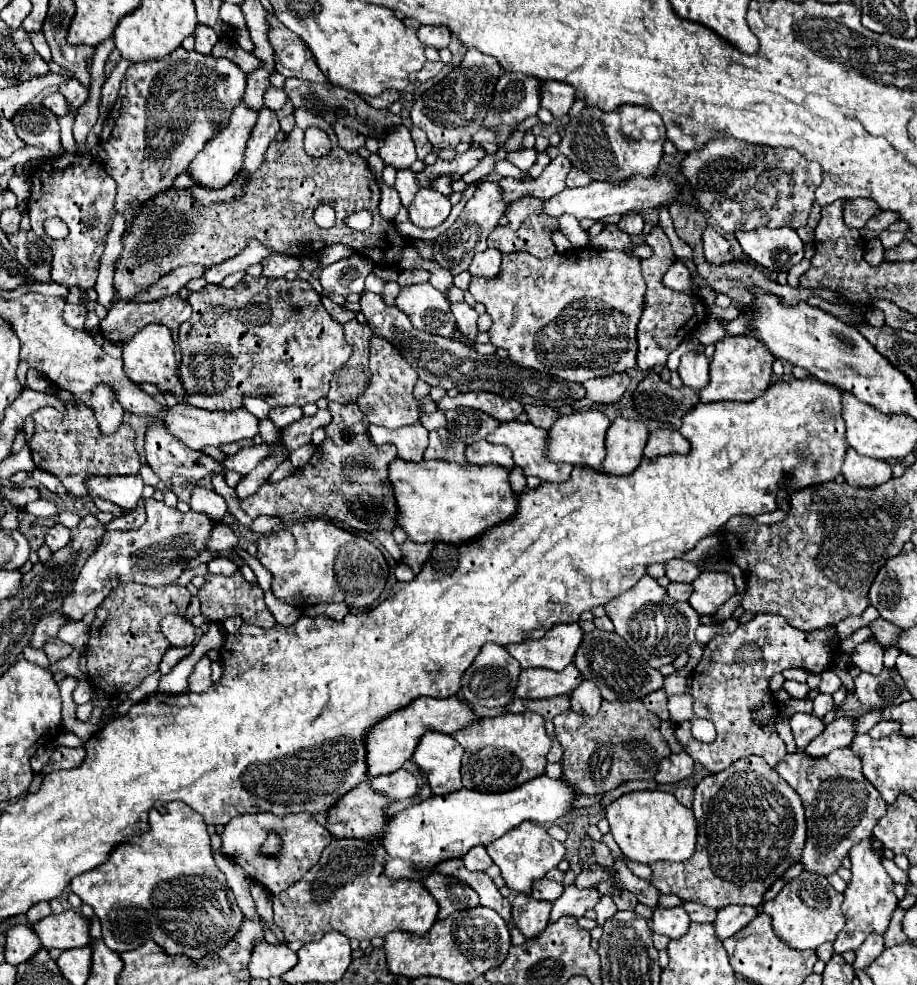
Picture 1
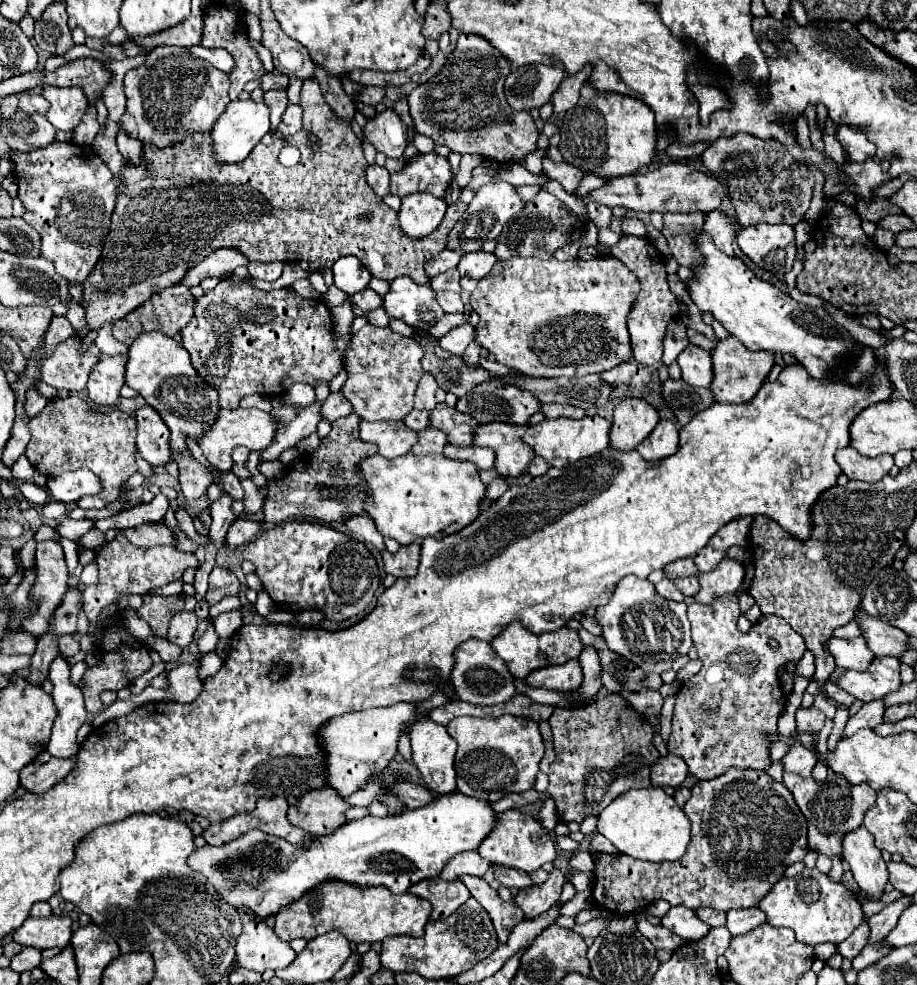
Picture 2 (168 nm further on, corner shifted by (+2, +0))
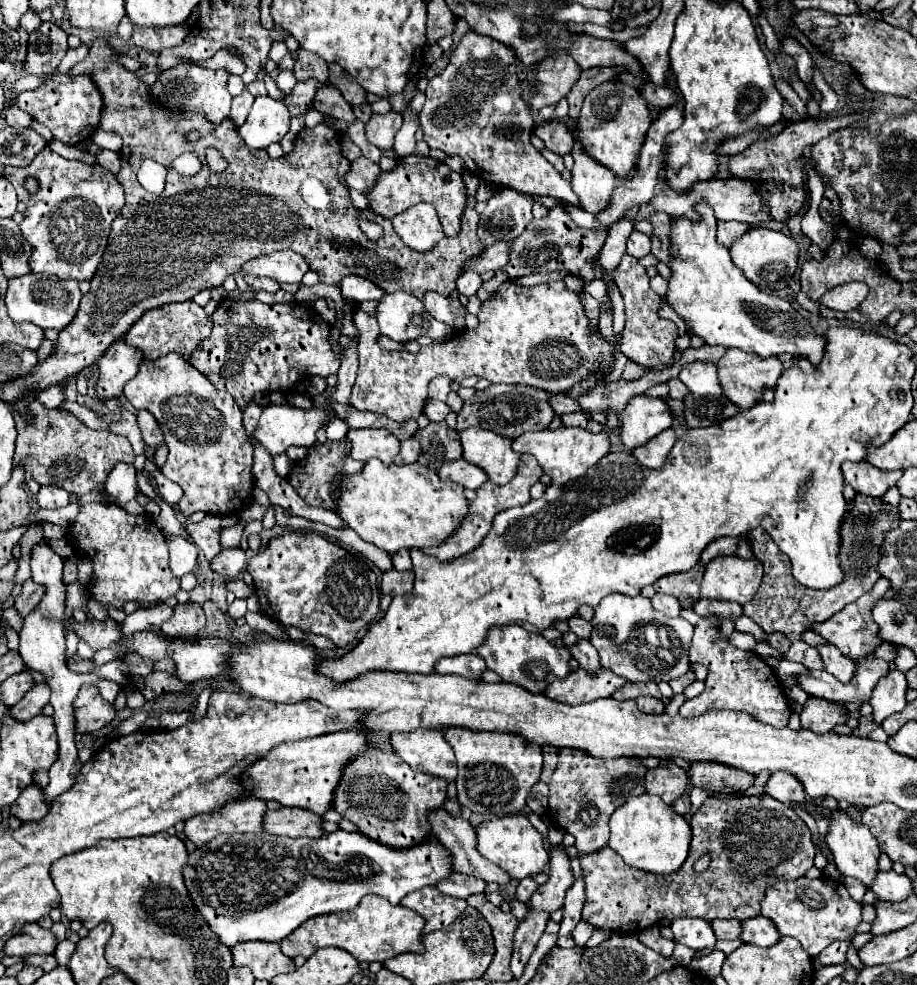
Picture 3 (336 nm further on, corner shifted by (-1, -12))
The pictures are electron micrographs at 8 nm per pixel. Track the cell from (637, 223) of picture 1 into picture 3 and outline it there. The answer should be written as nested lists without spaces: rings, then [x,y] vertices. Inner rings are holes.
[[[633,231],[627,241],[627,253],[635,259],[641,259],[641,257],[649,255],[649,251],[651,251],[651,239],[645,233]]]

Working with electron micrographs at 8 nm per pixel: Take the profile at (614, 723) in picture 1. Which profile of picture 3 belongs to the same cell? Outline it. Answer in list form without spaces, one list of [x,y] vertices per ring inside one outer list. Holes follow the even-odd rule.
[[[573,749],[559,751],[557,769],[549,781],[549,815],[563,831],[575,837],[579,855],[595,853],[607,845],[607,821],[611,813],[621,807],[627,797],[645,793],[645,773],[647,767],[641,763],[641,759],[619,757],[613,761],[601,761],[599,757],[589,757]]]

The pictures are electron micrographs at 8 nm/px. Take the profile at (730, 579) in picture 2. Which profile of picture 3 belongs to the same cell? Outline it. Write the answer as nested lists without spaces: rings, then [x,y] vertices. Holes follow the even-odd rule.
[[[737,555],[715,557],[709,561],[701,581],[703,599],[737,601],[745,605],[755,597],[763,579],[763,565],[757,557],[741,559]]]

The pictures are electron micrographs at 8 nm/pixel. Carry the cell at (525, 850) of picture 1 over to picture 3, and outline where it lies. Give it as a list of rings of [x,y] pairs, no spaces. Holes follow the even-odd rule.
[[[509,815],[481,823],[477,829],[477,851],[513,879],[541,873],[549,863],[549,853],[543,847],[543,835],[523,815]]]

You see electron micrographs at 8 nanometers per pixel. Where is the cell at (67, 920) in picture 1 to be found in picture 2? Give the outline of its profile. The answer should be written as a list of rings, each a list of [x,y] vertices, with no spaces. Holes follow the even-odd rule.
[[[50,915],[46,919],[28,917],[20,929],[14,931],[14,941],[20,945],[50,949],[50,947],[68,947],[72,939],[72,919]]]

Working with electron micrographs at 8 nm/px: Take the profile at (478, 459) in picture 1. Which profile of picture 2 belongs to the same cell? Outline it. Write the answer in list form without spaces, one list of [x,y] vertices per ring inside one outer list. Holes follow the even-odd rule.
[[[448,445],[444,449],[444,455],[450,457],[450,459],[458,459],[458,461],[472,461],[480,469],[492,469],[494,459],[496,459],[494,449],[488,449],[488,447],[456,447],[456,445]]]

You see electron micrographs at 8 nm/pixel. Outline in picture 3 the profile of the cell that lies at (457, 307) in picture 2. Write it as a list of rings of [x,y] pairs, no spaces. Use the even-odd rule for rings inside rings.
[[[425,293],[423,295],[423,305],[435,319],[447,323],[449,327],[453,327],[453,329],[463,329],[465,327],[467,309],[459,303],[459,299],[441,297],[437,293]]]

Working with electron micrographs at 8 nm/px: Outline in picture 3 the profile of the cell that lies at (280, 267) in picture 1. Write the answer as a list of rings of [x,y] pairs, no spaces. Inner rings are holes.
[[[245,275],[243,277],[247,281],[247,285],[253,289],[253,291],[269,291],[269,293],[275,293],[279,291],[279,283],[269,279],[269,277],[253,277],[253,275]]]

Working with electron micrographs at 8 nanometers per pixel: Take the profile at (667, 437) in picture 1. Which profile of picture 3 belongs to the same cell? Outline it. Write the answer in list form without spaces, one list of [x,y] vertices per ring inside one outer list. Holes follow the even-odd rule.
[[[665,429],[665,431],[661,431],[659,435],[655,435],[651,441],[647,441],[645,445],[635,447],[635,449],[633,449],[633,455],[635,455],[643,465],[647,465],[647,467],[651,467],[651,469],[659,469],[659,467],[665,463],[665,459],[667,459],[667,455],[669,455],[671,447],[675,445],[675,441],[677,441],[677,437],[675,437],[673,429]]]

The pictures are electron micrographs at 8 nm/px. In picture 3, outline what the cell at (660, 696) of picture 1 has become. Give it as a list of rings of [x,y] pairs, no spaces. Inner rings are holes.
[[[637,697],[635,703],[643,713],[663,713],[665,711],[665,705],[661,703],[661,699],[655,699],[655,697]]]

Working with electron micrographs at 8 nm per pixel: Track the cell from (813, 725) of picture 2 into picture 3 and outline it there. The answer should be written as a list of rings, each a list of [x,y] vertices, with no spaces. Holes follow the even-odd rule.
[[[809,697],[801,711],[801,727],[813,733],[827,733],[839,723],[847,723],[849,711],[845,703],[833,703],[825,699]]]

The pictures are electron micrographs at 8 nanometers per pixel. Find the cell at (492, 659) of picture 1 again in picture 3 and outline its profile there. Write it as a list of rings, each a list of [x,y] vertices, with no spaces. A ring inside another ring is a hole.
[[[475,653],[467,655],[453,655],[453,657],[443,657],[435,663],[435,673],[455,673],[461,677],[469,679],[481,679],[481,671],[485,669],[485,663]]]

